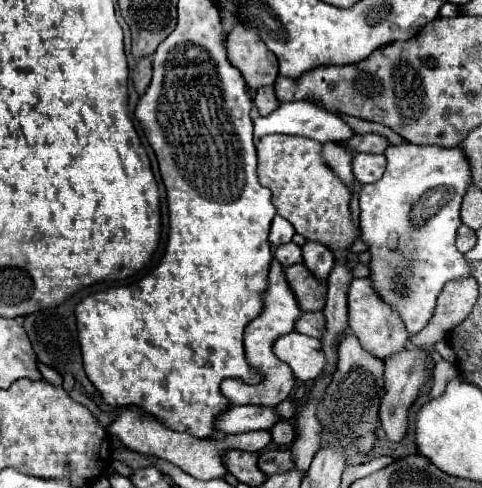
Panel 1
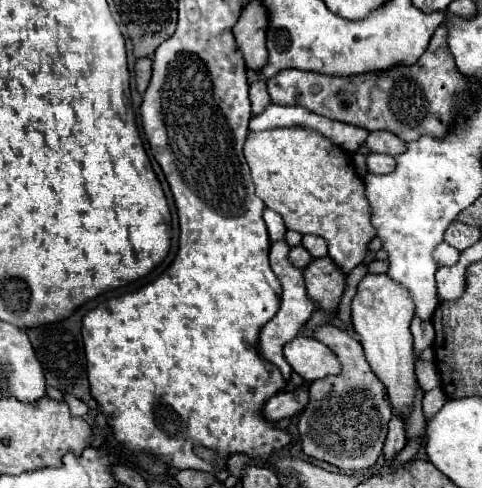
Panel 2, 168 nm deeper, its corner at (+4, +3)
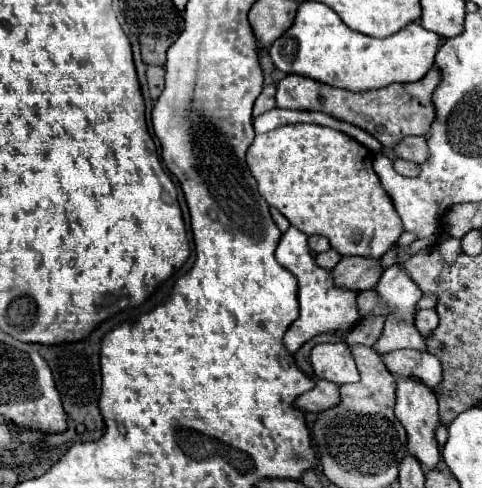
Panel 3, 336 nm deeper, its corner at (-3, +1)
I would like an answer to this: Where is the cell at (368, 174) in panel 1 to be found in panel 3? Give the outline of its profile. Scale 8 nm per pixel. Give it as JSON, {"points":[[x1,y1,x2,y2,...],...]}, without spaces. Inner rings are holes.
{"points":[[400,158,394,162,394,170,396,170,398,174,402,174,402,176,408,176,408,178,416,178,416,176,420,174,418,164,408,162,408,160,400,160]]}

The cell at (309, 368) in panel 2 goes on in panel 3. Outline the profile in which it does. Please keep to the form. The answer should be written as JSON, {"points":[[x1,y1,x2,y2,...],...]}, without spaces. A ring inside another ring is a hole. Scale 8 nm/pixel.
{"points":[[346,342,316,344,310,352,310,362,318,378,336,384,358,382,358,370,352,358,352,350]]}

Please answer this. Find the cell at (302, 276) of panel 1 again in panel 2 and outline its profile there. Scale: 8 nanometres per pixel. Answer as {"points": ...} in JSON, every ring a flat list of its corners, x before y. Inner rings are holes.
{"points":[[329,256,313,260,303,270,307,296,317,304,317,310,335,314,341,294,345,290,345,274,331,262]]}

